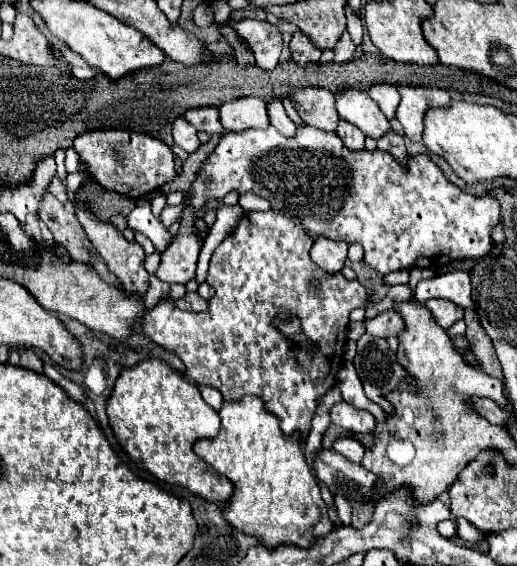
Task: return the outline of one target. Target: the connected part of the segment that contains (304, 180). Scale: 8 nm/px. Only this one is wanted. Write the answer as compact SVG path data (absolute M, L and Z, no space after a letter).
M306 123L296 127L296 133L292 137L282 135L272 125L266 129L228 131L220 137L216 149L204 161L196 181L188 191L186 207L180 215L180 229L174 241L162 253L162 261L156 271L158 279L166 283L186 285L194 277L196 259L202 249L200 231L196 229L196 221L200 219L198 213L208 201L220 203L230 191L236 191L238 195L254 193L258 197L264 197L266 201L270 201L272 209L300 221L304 229L310 231L310 235L340 239L348 245L360 243L364 247L364 261L384 275L412 267L440 269L452 261L484 257L494 247L490 233L500 221L500 203L496 197L476 197L462 191L452 181L448 181L442 169L426 153L408 157L408 163L402 165L388 151L350 151L336 133L322 131Z

